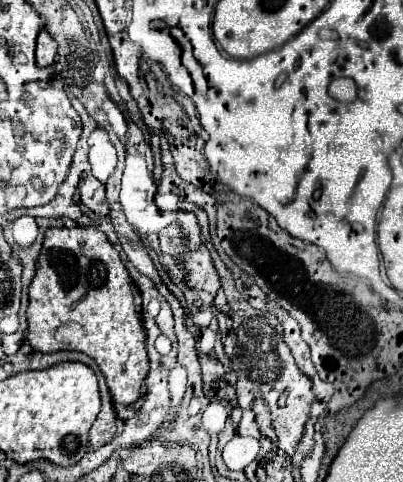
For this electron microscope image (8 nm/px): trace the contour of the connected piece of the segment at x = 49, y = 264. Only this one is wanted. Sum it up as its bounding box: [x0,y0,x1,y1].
[27,227,149,405]

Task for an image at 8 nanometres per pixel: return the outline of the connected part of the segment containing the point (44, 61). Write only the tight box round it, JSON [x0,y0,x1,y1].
[37,29,57,67]

